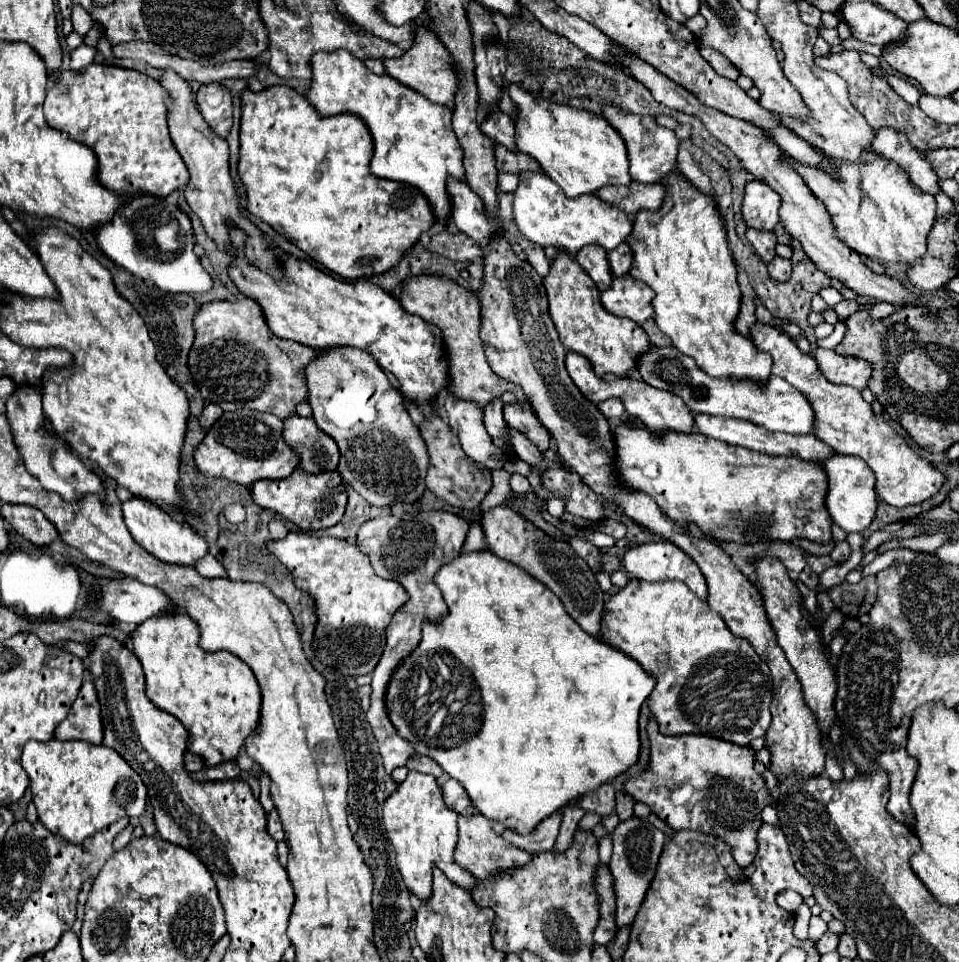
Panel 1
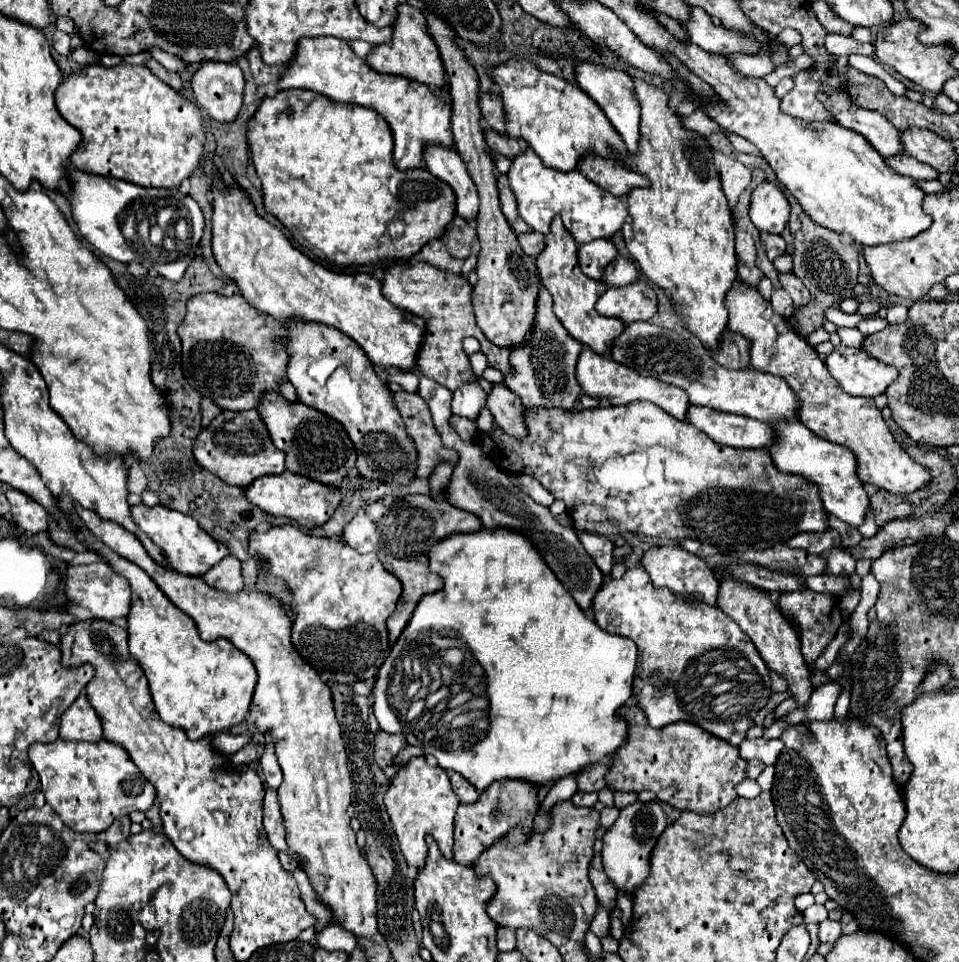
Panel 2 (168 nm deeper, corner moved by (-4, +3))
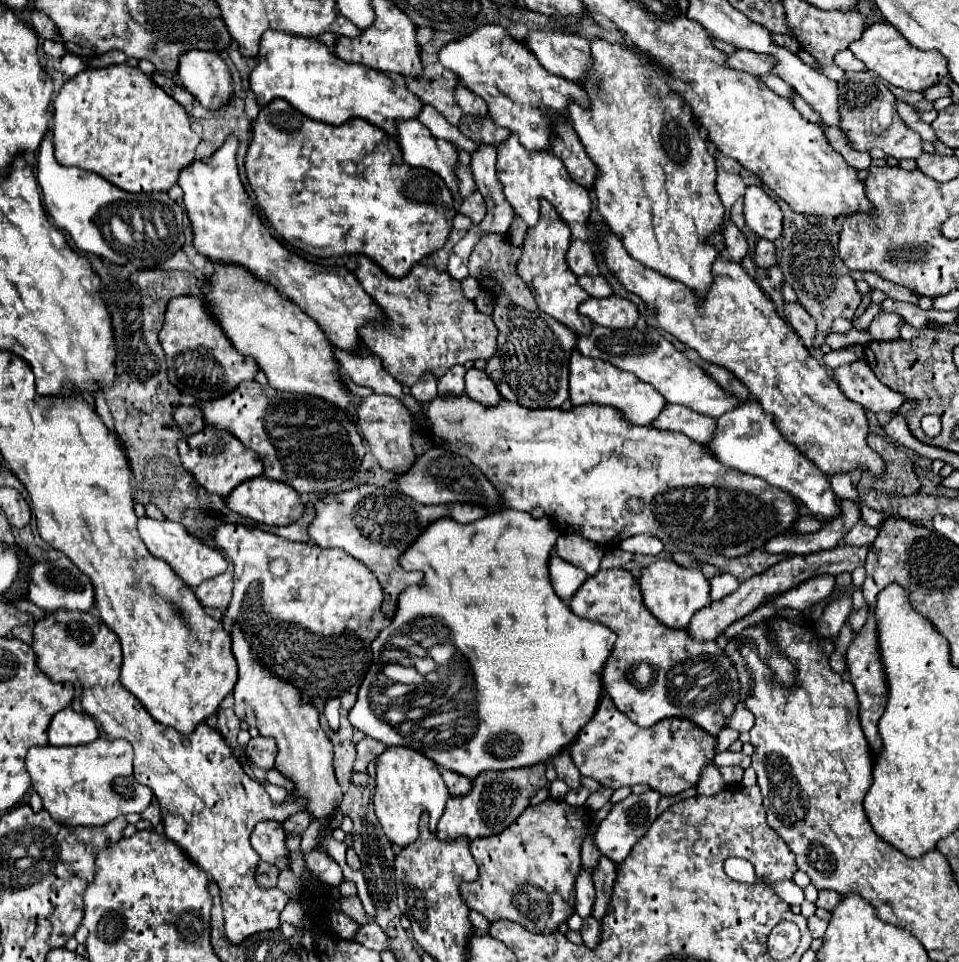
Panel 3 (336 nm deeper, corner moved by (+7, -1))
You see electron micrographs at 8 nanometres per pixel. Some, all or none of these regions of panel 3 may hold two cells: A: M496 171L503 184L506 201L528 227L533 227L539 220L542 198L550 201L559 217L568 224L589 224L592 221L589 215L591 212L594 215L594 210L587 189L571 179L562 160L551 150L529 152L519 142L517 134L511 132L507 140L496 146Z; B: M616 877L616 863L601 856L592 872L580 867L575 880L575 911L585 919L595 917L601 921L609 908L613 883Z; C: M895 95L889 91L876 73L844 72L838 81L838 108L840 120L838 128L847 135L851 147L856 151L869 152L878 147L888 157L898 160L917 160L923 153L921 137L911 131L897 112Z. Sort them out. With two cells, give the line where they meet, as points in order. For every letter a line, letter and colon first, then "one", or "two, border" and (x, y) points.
A: one
B: two, border (592, 872), (594, 901), (591, 907), (591, 915)
C: one

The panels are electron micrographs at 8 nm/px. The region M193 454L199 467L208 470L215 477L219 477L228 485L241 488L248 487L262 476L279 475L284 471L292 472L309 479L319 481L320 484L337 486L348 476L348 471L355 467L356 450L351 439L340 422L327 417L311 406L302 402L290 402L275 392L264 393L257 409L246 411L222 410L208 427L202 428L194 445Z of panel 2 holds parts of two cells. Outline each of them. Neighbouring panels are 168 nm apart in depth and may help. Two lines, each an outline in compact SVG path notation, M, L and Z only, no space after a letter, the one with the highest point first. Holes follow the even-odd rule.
M275 392L264 393L257 407L273 444L285 453L286 469L320 484L337 486L355 467L356 450L340 422L302 402L290 402Z
M258 409L246 411L222 410L208 427L202 428L194 445L193 454L199 467L208 470L228 485L248 487L262 476L279 475L287 471L285 453L273 444L272 438Z

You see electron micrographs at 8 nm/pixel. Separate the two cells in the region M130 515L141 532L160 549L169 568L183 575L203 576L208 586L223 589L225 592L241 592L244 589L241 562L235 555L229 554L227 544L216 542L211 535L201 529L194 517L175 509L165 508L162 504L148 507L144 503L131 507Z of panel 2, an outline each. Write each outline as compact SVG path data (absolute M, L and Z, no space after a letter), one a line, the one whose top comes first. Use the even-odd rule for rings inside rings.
M140 503L131 507L130 515L141 532L153 541L156 548L160 549L167 566L177 573L193 577L204 576L208 569L211 569L220 560L224 560L224 557L229 554L227 544L216 542L211 535L201 529L194 517L175 511L175 509L165 508L162 504L148 507L148 505Z
M228 554L224 560L208 569L203 578L208 586L225 592L241 592L244 589L241 562L235 555Z

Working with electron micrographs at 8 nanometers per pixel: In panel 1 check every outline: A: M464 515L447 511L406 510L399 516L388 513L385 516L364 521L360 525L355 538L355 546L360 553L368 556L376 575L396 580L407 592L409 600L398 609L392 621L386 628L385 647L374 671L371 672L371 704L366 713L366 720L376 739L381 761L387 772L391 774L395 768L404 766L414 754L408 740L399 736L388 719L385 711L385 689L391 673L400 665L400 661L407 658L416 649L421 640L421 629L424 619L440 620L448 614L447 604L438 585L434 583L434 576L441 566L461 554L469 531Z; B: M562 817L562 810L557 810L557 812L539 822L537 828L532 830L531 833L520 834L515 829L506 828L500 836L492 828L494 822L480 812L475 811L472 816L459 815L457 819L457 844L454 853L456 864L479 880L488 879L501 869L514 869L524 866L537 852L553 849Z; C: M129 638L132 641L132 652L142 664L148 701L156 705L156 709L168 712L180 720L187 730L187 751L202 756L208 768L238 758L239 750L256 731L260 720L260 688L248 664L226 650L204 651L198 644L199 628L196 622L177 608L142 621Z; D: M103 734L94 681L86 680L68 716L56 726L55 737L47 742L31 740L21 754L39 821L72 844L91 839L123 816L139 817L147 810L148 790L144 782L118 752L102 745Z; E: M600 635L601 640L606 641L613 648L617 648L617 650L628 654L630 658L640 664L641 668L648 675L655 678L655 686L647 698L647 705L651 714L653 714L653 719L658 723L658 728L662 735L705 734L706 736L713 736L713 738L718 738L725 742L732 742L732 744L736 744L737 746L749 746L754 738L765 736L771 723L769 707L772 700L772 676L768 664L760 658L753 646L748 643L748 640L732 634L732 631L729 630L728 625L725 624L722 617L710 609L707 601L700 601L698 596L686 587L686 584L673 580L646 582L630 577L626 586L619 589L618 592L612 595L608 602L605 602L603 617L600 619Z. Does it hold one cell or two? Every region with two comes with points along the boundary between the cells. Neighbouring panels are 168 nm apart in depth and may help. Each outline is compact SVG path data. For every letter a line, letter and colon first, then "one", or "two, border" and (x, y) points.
A: one
B: two, border (501, 836), (517, 846), (533, 854)
C: one
D: two, border (54, 738), (62, 740), (79, 739), (101, 745)
E: one

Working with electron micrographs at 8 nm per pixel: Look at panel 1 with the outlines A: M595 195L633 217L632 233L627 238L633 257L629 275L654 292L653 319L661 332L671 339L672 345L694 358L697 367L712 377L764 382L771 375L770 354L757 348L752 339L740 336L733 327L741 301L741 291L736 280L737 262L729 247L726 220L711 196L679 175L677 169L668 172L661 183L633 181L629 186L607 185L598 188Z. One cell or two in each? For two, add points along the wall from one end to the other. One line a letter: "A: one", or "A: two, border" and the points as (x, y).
A: two, border (661, 183), (664, 187), (664, 194), (659, 207), (654, 210), (642, 208), (633, 217)

